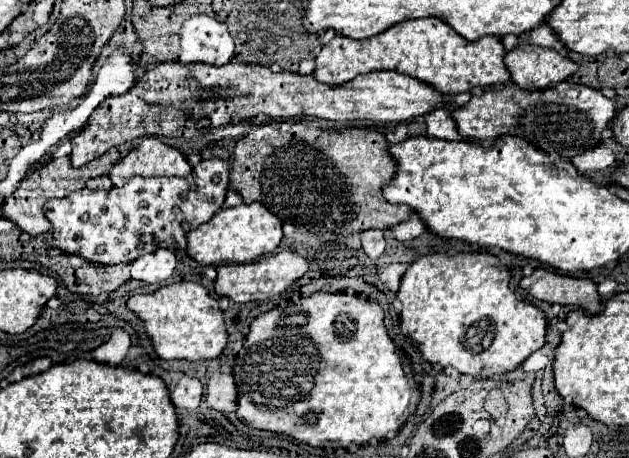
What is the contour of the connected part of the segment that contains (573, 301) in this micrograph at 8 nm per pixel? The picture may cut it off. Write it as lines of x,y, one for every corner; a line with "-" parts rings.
536,269
530,277
520,281
520,287
530,291
532,297
560,303
560,305
576,305
588,313
600,313
600,295
596,291
596,283
592,279
576,279
558,275
548,269

